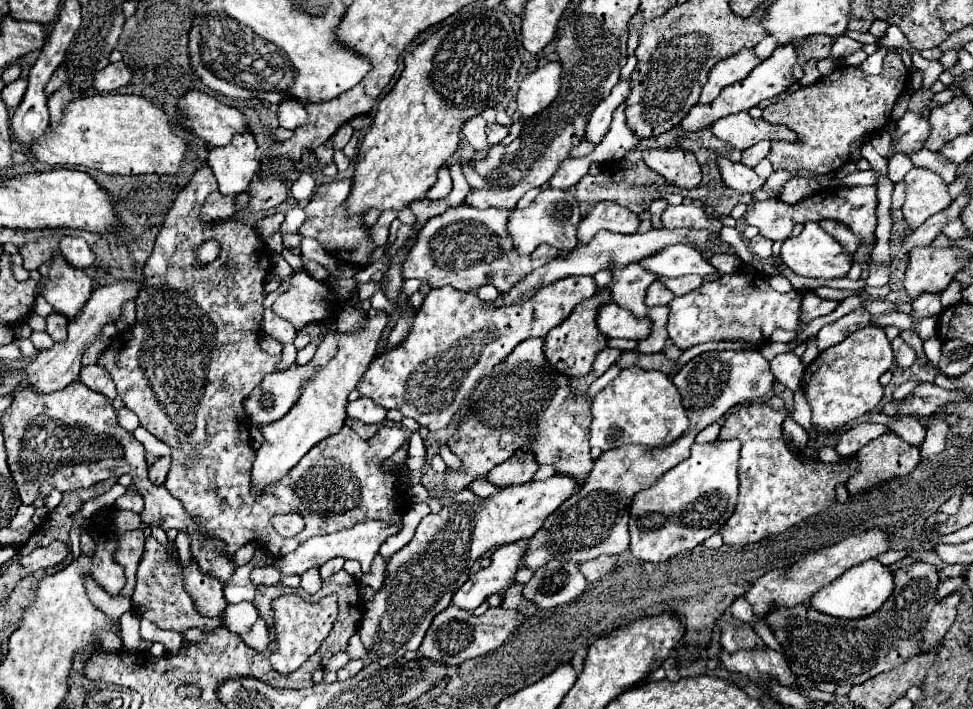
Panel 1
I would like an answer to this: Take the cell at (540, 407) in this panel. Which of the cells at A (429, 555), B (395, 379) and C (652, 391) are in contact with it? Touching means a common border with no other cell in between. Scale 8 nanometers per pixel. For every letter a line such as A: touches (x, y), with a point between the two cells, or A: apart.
A: touches (569, 477)
B: touches (501, 361)
C: touches (590, 425)

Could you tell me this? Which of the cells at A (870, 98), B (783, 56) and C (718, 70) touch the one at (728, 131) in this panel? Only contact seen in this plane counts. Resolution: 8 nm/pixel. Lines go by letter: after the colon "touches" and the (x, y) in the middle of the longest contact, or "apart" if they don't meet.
A: touches (784, 125)
B: touches (728, 115)
C: apart

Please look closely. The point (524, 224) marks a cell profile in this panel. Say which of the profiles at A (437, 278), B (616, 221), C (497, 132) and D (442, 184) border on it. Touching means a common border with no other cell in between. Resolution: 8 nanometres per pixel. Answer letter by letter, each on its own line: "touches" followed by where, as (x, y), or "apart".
A: touches (505, 226)
B: touches (576, 231)
C: apart
D: apart

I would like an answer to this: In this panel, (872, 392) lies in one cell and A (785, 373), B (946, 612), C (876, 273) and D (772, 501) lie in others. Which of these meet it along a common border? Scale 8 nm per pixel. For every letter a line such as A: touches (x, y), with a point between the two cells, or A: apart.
A: touches (802, 376)
B: apart
C: apart
D: touches (785, 439)

